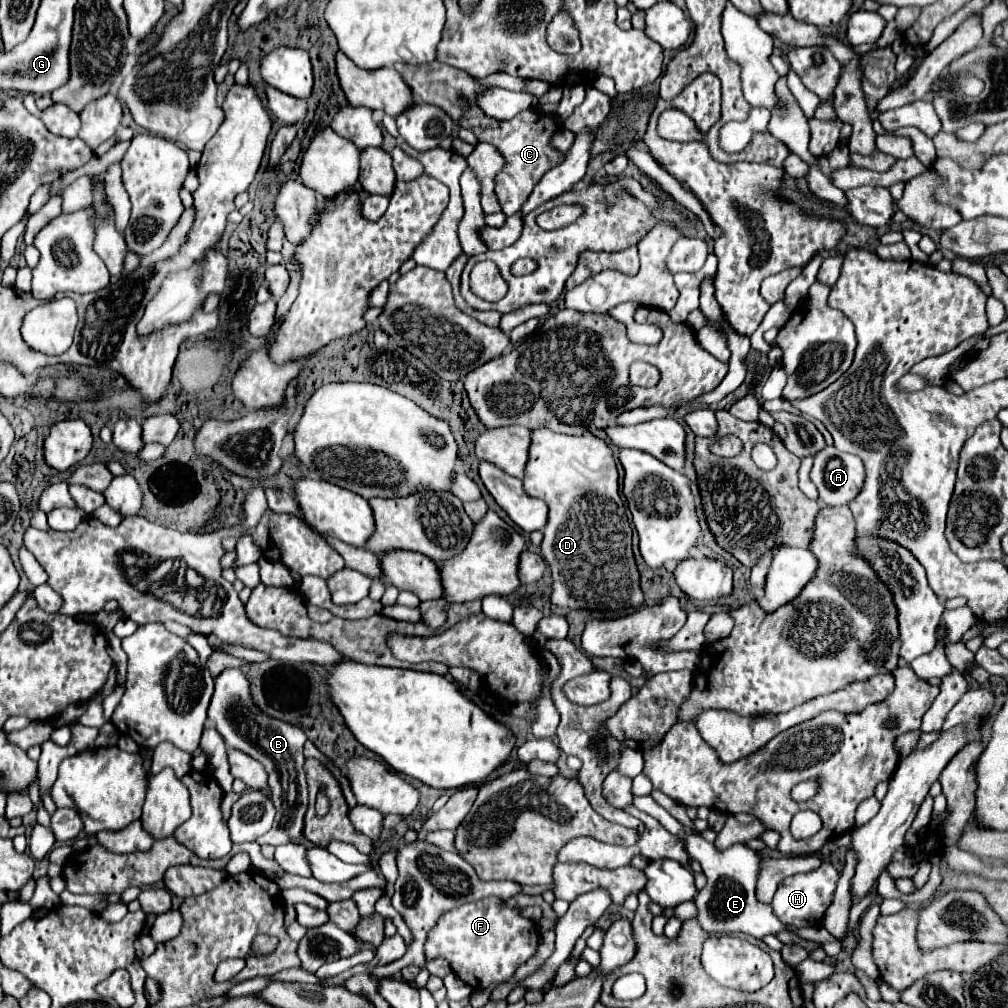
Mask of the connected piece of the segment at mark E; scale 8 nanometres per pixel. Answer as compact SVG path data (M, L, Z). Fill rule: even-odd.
M651 796L635 798L635 802L637 802L639 810L643 810L643 812L651 814L653 818L657 818L671 834L677 834L681 838L683 846L685 846L685 852L701 864L701 870L707 876L707 884L697 892L693 902L697 906L695 920L705 932L709 932L709 934L747 934L747 936L753 936L757 940L763 940L767 934L792 931L805 940L820 944L839 940L824 927L807 926L805 928L795 928L795 926L784 925L777 920L777 916L773 914L773 908L769 904L763 904L763 902L757 900L755 886L757 886L757 878L759 878L759 872L761 872L761 856L759 856L757 850L751 850L743 842L733 844L733 846L729 846L725 850L719 850L715 844L707 842L701 836L685 834L683 826L665 808L661 808Z

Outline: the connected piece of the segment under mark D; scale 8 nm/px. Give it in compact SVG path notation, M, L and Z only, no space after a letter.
M547 428L531 432L529 460L525 464L523 488L527 496L541 498L549 506L549 520L543 530L541 554L553 572L551 604L565 608L587 608L587 610L621 610L629 606L641 606L643 594L639 588L639 572L631 552L631 524L625 516L625 508L619 496L617 466L611 448L605 440L593 434L567 436Z

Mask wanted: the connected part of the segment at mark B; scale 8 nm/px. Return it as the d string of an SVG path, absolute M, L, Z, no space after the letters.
M225 670L215 678L215 694L209 704L209 718L217 724L217 732L223 736L227 746L237 748L255 760L259 760L267 774L269 774L269 786L271 786L271 800L277 810L275 822L271 830L257 838L259 844L287 844L293 838L303 840L303 820L307 812L307 780L305 780L305 758L303 758L303 746L307 736L299 726L277 722L275 718L269 718L267 714L261 714L249 702L249 684L245 682L245 676L237 670Z

